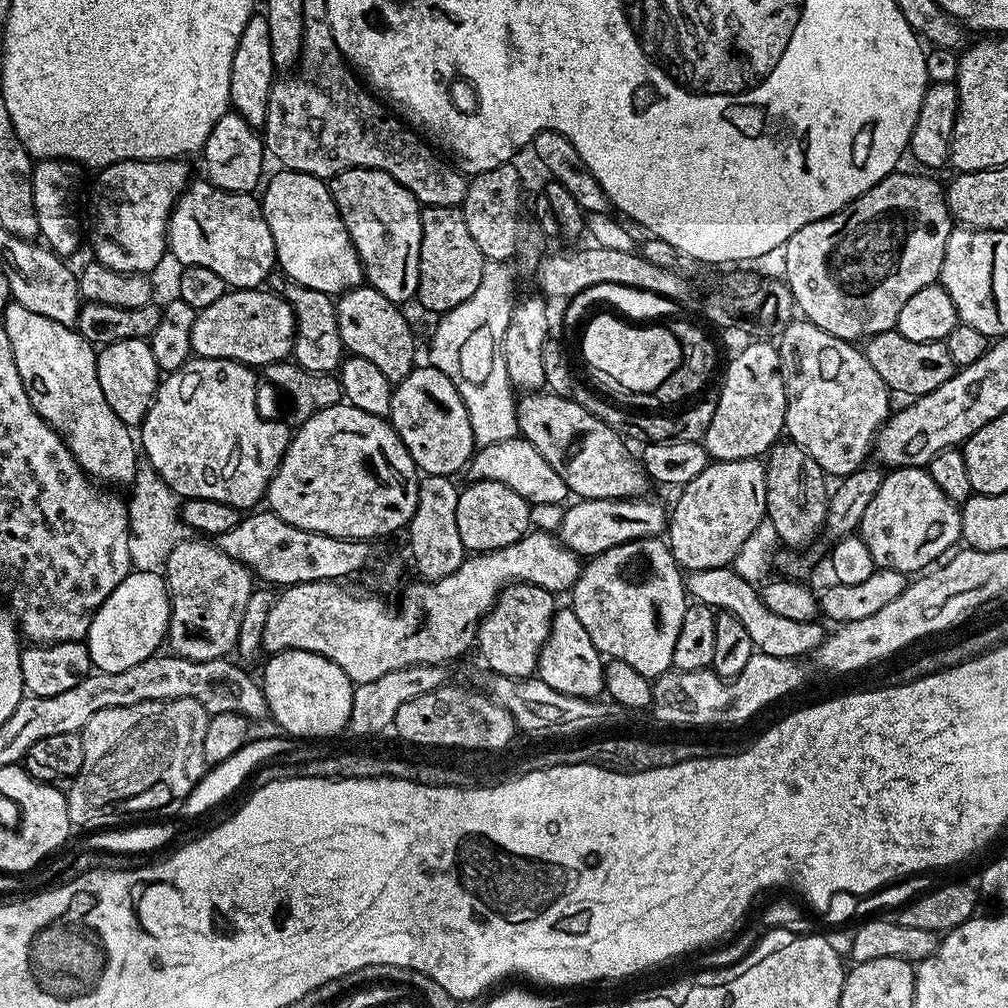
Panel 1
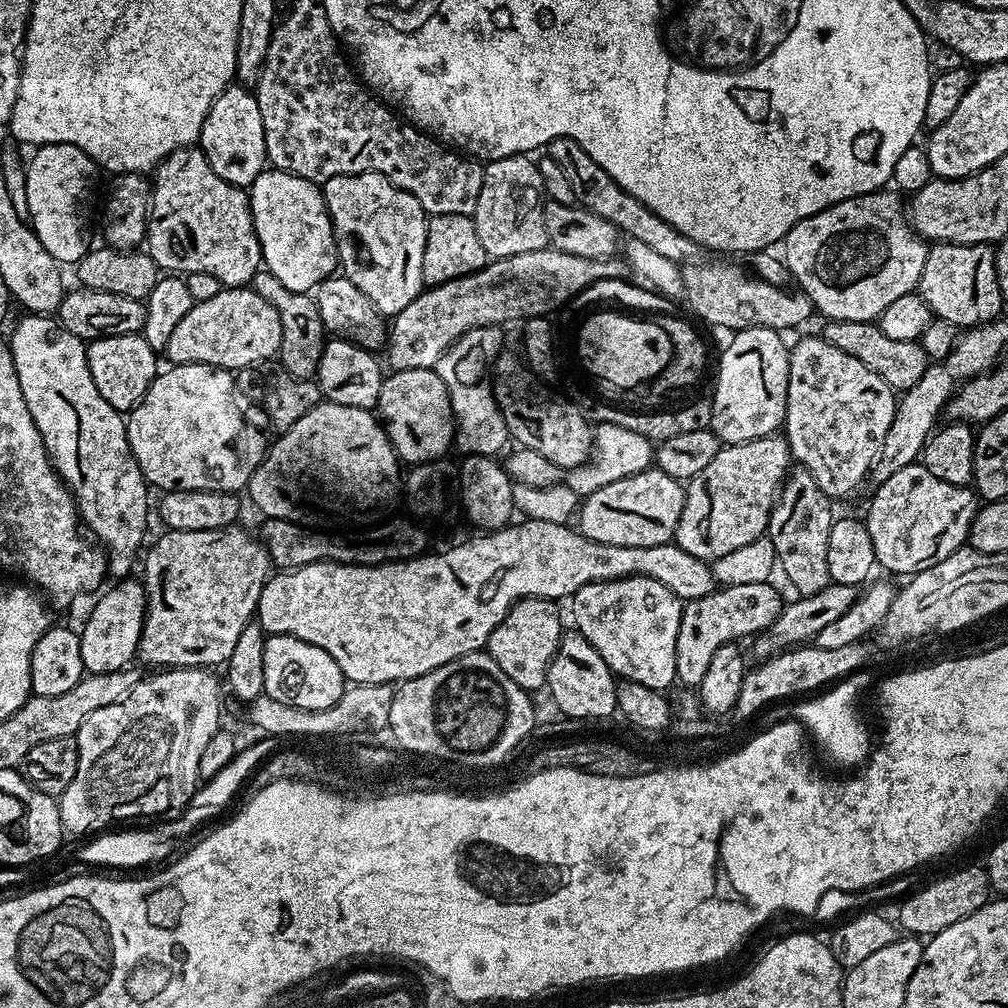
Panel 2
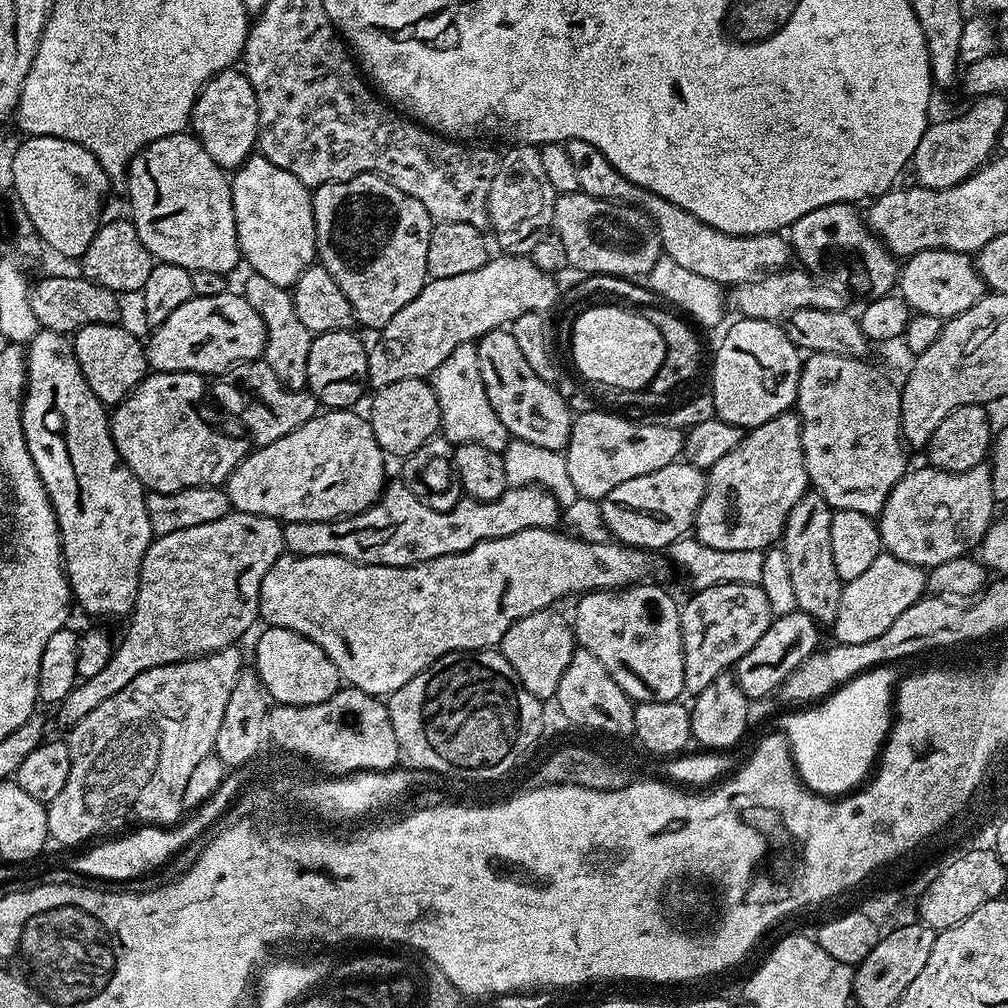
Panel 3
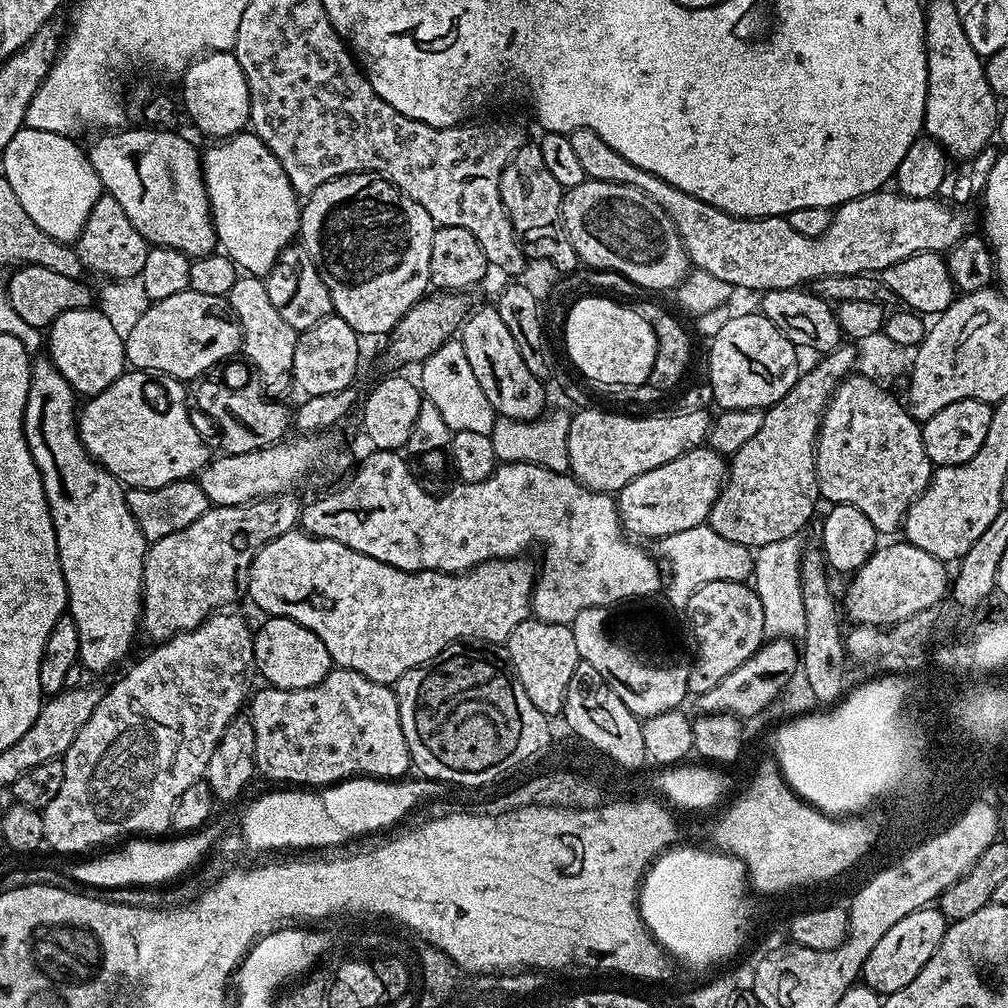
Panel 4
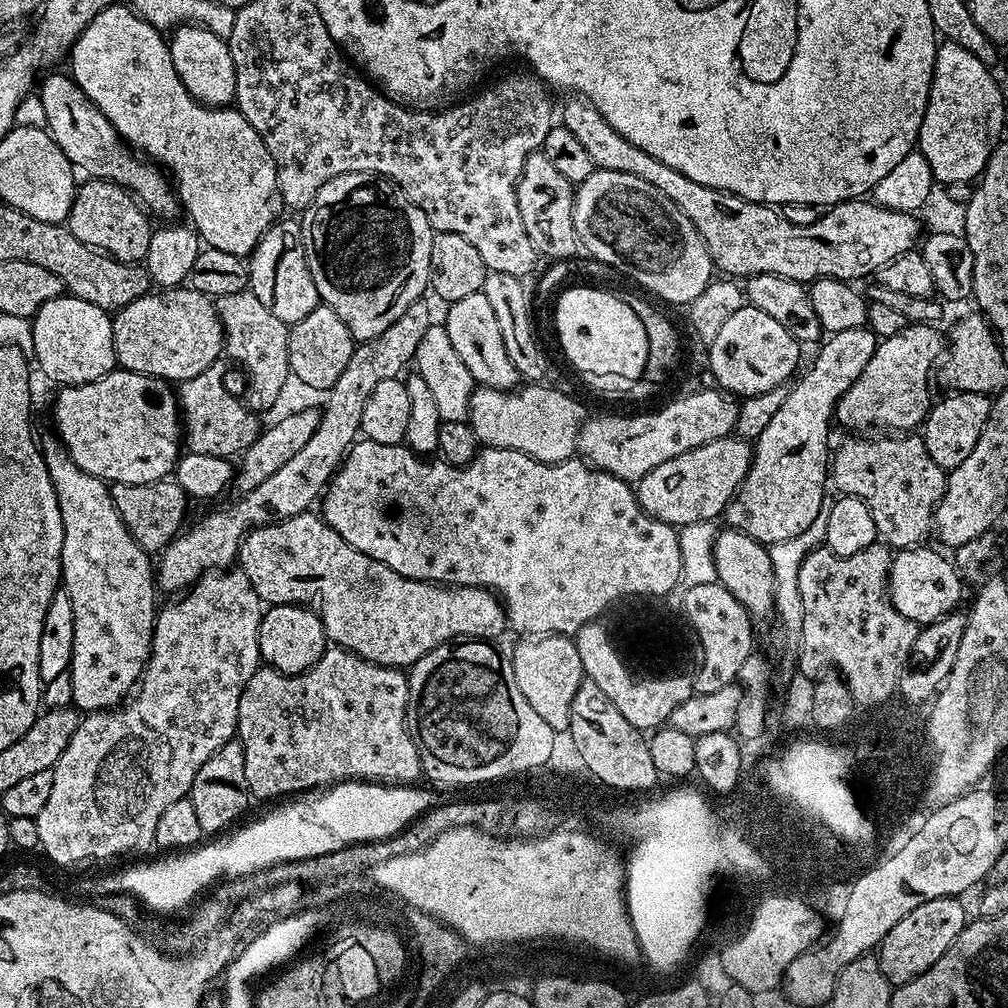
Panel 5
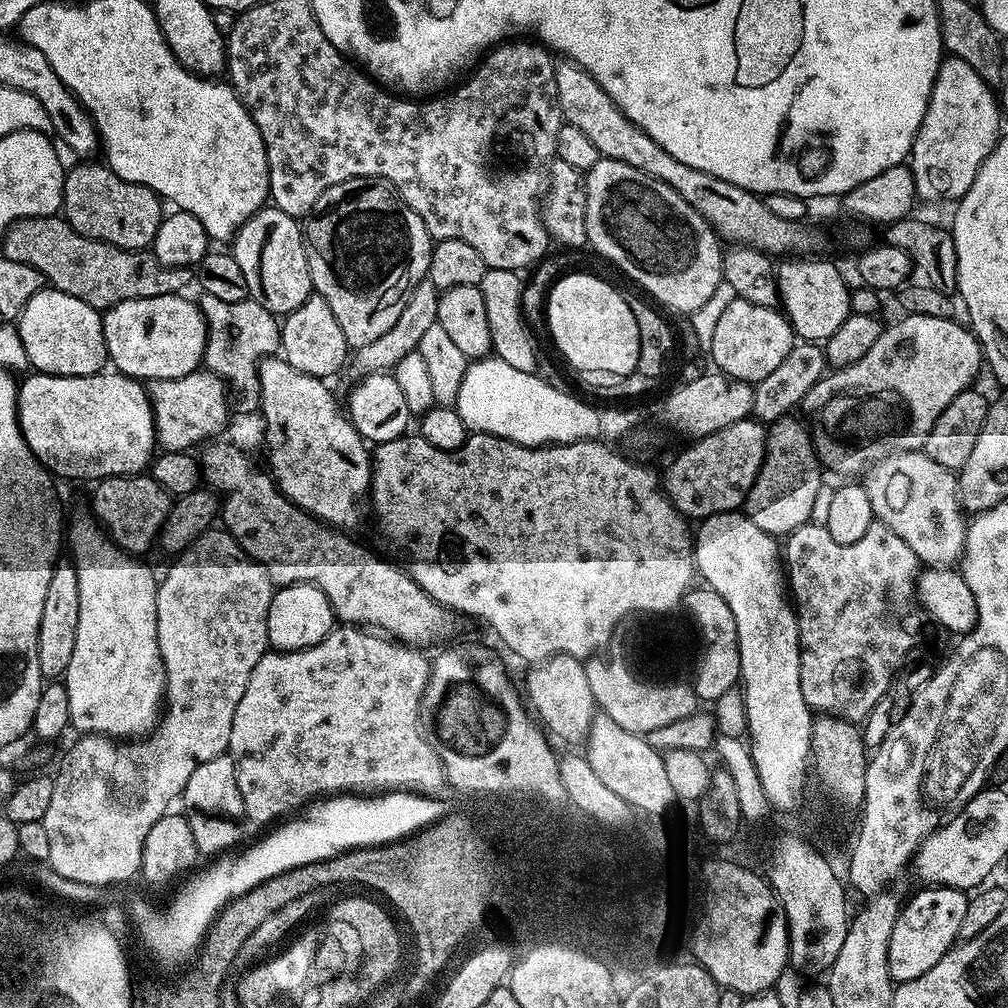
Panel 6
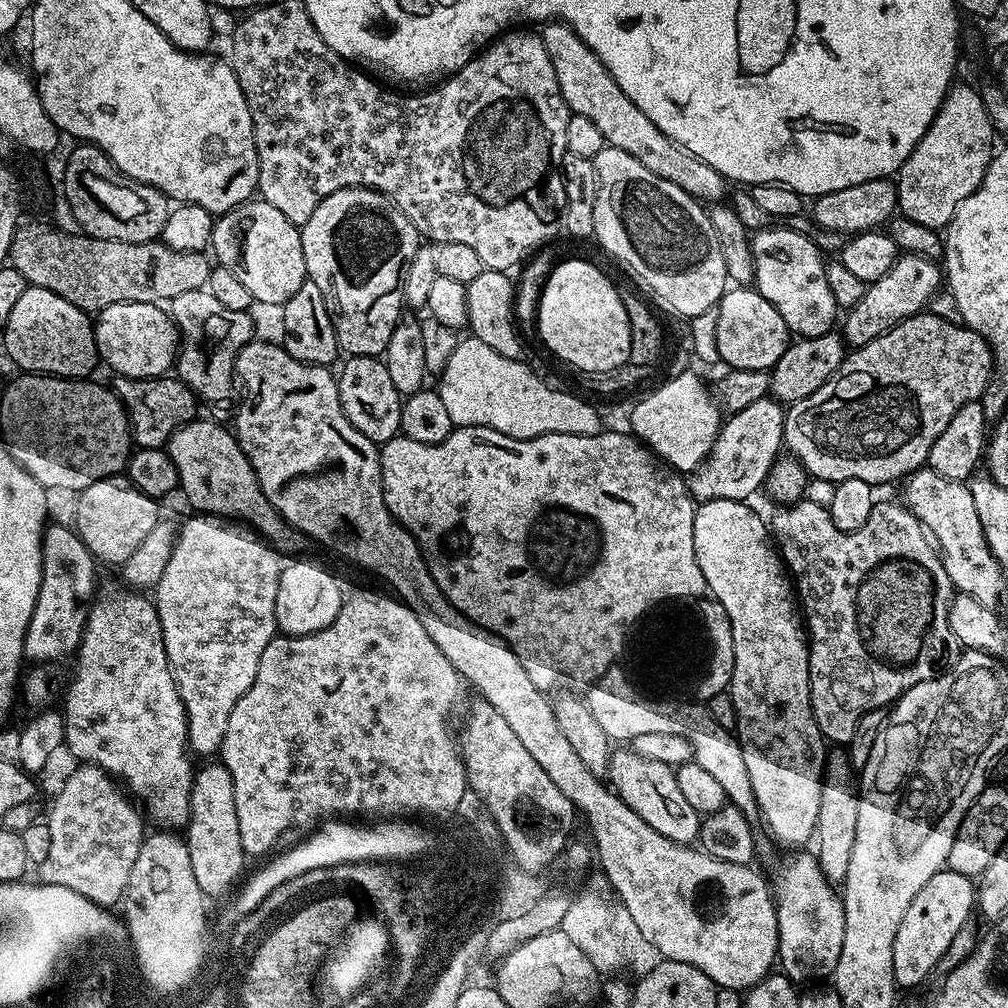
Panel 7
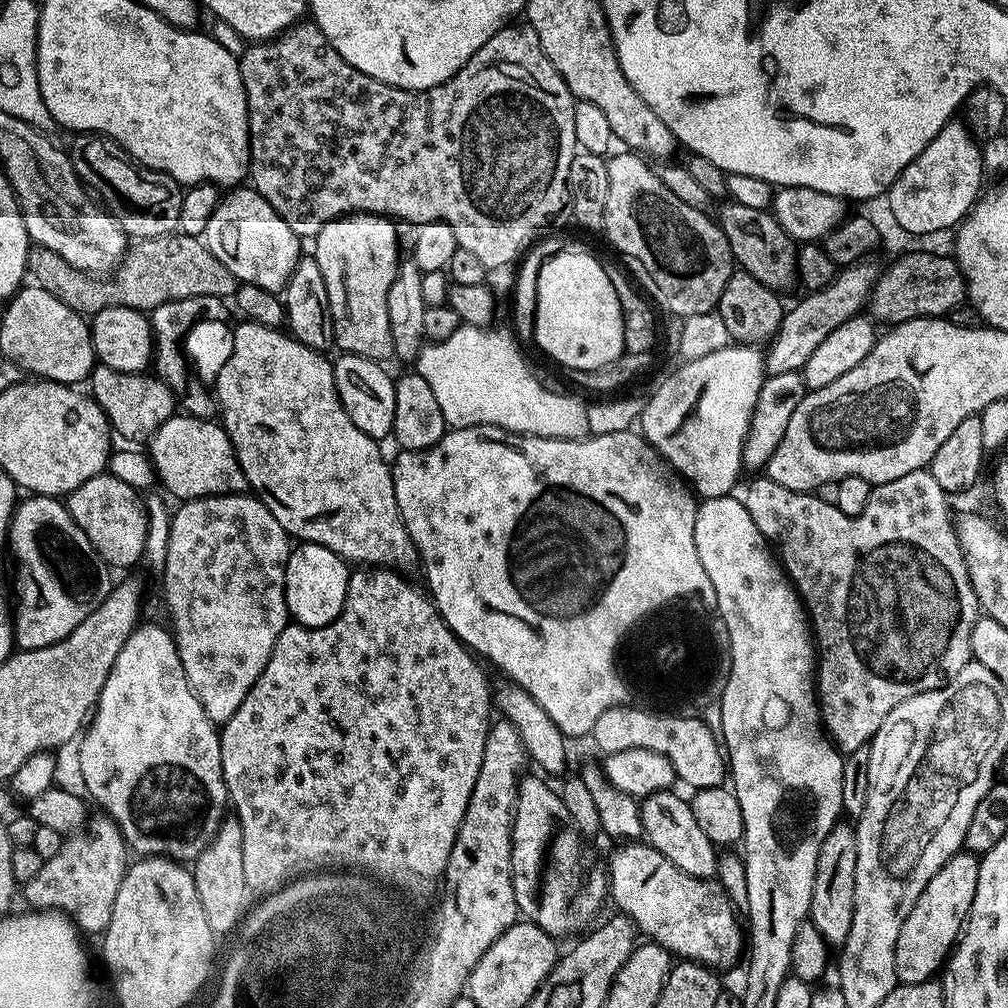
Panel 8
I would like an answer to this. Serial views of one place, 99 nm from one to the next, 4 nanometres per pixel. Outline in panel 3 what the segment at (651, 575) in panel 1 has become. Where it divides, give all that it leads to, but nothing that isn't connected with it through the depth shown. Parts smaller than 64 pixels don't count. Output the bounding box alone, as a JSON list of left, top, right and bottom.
[574,582,685,702]

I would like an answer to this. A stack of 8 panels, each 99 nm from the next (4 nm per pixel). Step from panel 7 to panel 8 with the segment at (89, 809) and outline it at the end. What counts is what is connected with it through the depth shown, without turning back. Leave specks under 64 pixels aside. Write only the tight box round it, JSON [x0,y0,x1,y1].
[23,814,130,933]

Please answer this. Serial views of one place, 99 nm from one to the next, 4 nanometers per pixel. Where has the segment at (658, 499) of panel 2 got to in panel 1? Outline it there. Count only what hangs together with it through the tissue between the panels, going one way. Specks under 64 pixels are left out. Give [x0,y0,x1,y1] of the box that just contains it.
[559,500,669,558]

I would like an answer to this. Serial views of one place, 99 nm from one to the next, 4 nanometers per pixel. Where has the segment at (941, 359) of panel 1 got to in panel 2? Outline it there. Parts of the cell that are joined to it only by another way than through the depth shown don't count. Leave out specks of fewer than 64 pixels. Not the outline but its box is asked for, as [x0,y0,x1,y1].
[822,320,930,390]

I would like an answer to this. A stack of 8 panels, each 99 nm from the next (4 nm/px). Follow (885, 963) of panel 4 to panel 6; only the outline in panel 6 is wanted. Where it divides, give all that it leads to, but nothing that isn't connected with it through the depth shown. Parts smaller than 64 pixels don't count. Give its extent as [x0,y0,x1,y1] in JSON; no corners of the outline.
[888,886,970,984]

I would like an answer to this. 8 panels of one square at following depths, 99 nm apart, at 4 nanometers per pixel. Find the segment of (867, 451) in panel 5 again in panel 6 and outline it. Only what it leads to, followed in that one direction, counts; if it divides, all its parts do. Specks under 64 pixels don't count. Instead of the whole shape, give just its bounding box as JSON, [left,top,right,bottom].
[862,450,968,568]

